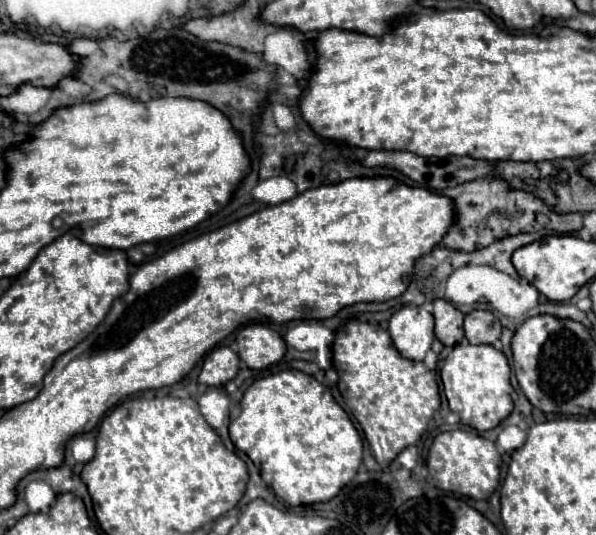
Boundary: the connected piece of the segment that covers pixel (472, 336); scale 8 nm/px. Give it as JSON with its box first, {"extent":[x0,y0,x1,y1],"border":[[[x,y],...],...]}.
{"extent":[464,309,502,345],"border":[[[476,309],[476,311],[472,311],[472,313],[466,315],[466,319],[464,319],[464,331],[466,331],[466,339],[472,345],[494,343],[496,339],[500,339],[502,325],[500,325],[500,321],[496,319],[496,315],[492,311]]]}

